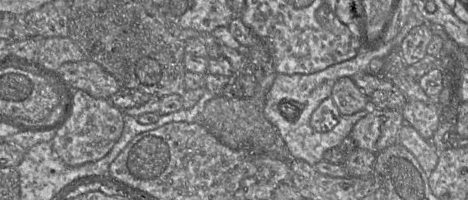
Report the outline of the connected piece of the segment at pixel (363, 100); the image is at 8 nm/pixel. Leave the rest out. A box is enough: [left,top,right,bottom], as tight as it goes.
[330,77,371,115]

